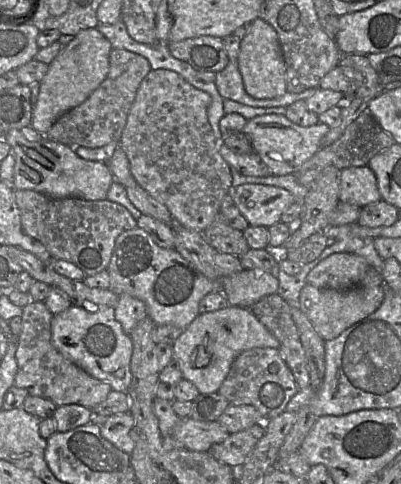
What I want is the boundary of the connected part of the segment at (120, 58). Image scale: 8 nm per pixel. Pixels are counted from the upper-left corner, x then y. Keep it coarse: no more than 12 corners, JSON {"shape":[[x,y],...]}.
{"shape":[[113,48],[105,80],[45,138],[69,147],[119,141],[145,57]]}

